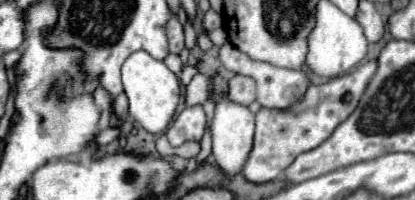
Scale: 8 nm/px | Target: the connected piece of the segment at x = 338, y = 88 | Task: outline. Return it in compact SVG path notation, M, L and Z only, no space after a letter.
M370 60L370 62L358 66L350 74L332 78L318 86L314 86L314 84L308 86L304 96L286 110L262 108L256 114L254 146L242 168L244 178L254 184L272 182L294 162L294 158L298 154L320 146L336 130L336 126L340 122L344 122L356 110L358 100L364 92L364 86L370 82L374 72L376 72L376 60Z

